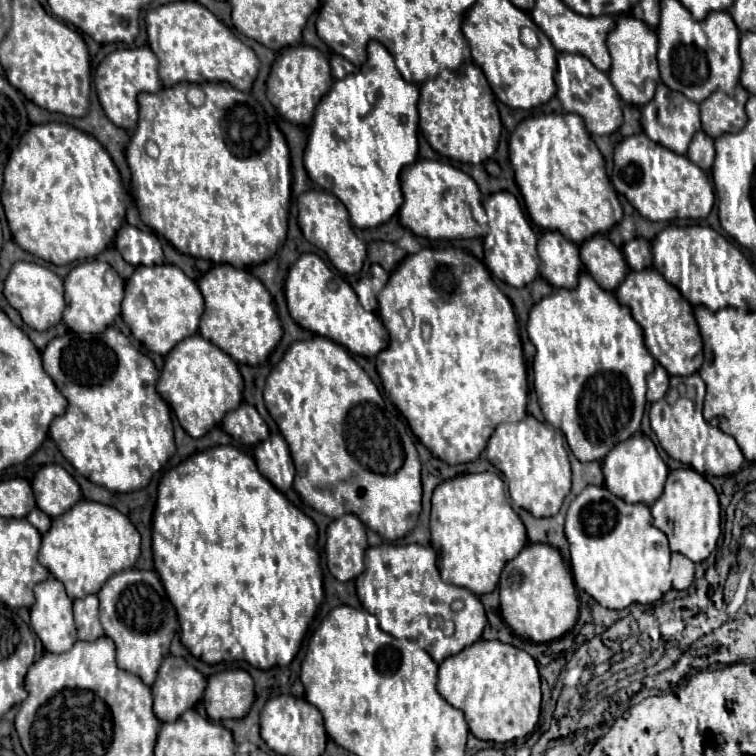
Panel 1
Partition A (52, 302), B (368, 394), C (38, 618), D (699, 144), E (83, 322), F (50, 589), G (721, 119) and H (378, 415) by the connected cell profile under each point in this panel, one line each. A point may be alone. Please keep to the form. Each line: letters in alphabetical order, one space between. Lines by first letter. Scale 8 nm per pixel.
A
B H
C F
D
E
G

